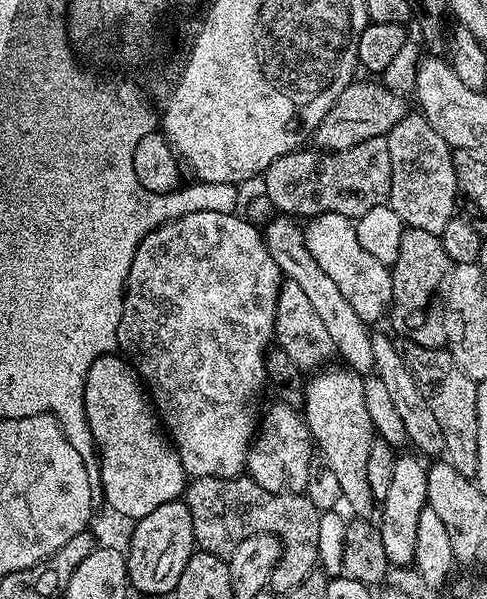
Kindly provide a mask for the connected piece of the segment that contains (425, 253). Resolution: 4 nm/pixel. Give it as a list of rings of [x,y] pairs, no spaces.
[[[406,226],[405,232],[403,233],[403,241],[399,241],[399,257],[395,257],[395,261],[391,264],[391,270],[393,272],[393,306],[387,316],[388,322],[393,322],[393,327],[402,335],[402,340],[405,343],[415,343],[417,345],[423,345],[424,347],[440,347],[446,346],[445,341],[445,309],[442,300],[439,298],[441,294],[441,286],[445,284],[445,278],[449,272],[451,266],[450,259],[448,257],[447,249],[444,247],[444,241],[442,236],[436,235],[435,233],[427,233],[426,230],[415,229]]]

